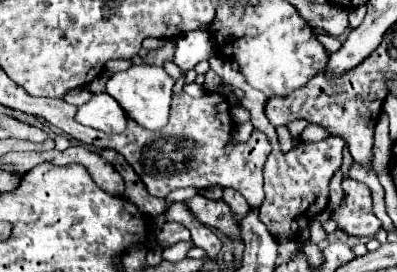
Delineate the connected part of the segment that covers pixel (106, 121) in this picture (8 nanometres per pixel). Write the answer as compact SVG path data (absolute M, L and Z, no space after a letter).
M106 92L92 94L92 98L78 108L76 118L80 124L102 132L122 132L128 122L122 106Z

